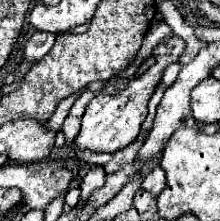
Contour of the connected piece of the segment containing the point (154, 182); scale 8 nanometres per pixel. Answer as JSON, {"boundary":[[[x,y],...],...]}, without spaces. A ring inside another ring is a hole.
{"boundary":[[[154,167],[144,179],[142,179],[142,187],[146,191],[150,191],[154,197],[164,189],[164,183],[166,183],[166,175],[160,167]]]}

